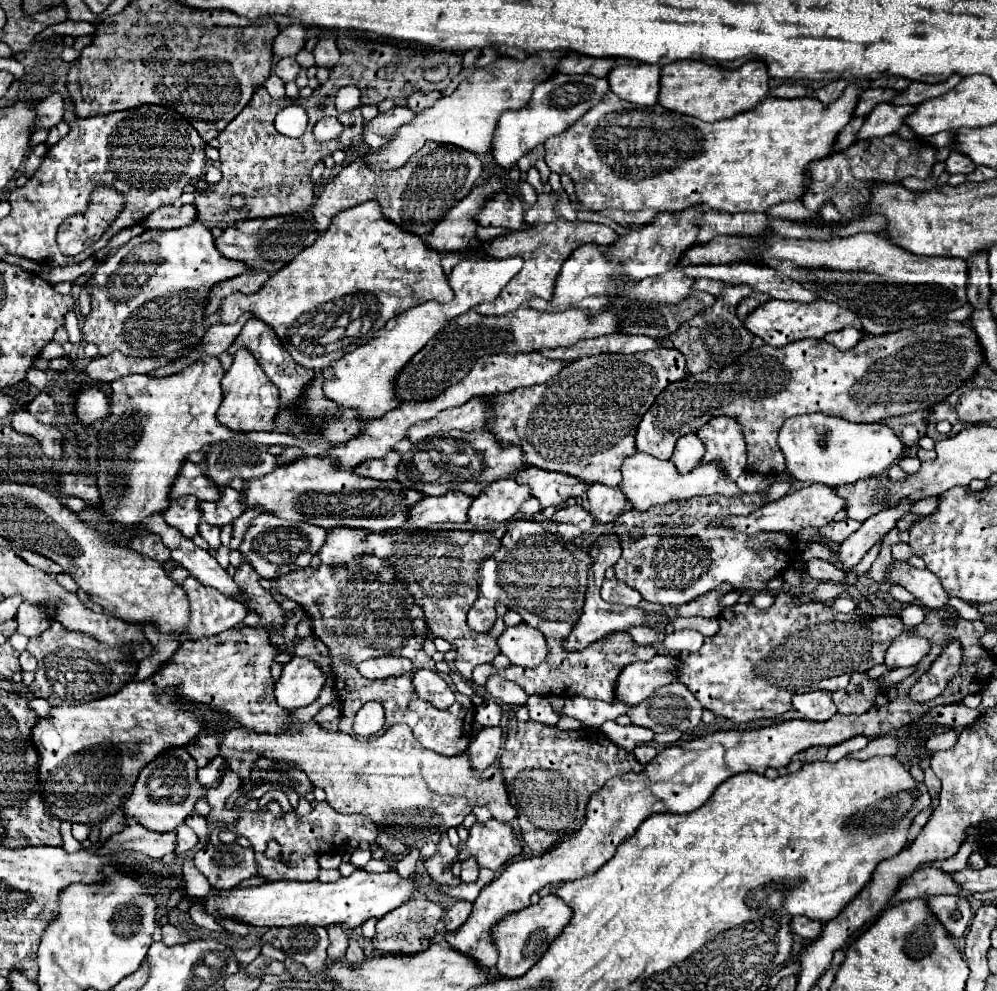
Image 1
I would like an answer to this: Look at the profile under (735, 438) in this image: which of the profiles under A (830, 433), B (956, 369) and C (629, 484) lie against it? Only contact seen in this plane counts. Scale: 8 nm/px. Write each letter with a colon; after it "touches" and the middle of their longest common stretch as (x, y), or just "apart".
A: apart
B: touches (740, 432)
C: touches (722, 470)

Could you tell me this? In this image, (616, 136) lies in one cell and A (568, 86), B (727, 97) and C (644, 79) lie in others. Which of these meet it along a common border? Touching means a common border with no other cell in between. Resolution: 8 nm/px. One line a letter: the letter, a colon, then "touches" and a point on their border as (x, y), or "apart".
A: touches (578, 119)
B: touches (708, 121)
C: touches (631, 102)

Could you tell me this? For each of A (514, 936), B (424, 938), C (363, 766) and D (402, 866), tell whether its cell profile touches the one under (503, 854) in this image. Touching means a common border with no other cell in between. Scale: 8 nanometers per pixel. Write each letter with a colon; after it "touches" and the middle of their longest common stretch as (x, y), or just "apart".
A: apart
B: apart
C: touches (501, 821)
D: apart

